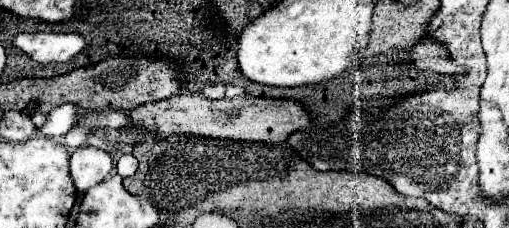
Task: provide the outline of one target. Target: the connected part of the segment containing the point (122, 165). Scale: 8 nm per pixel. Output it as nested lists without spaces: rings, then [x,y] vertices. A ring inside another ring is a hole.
[[[121,154],[119,160],[117,160],[117,172],[121,176],[131,176],[135,174],[135,168],[137,168],[137,160],[133,154]]]

